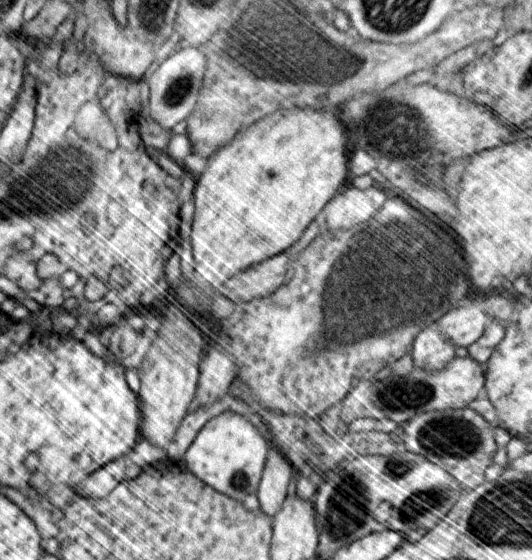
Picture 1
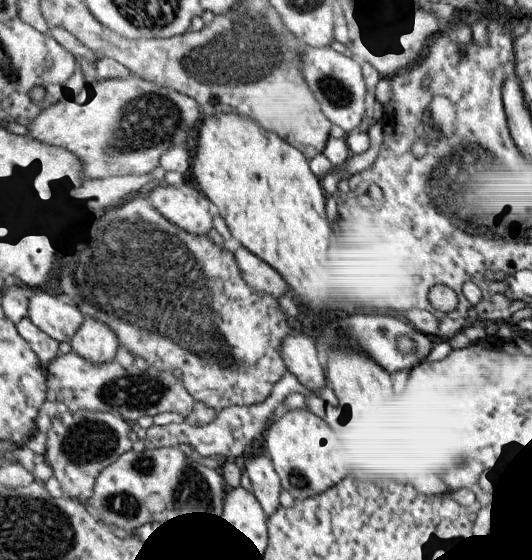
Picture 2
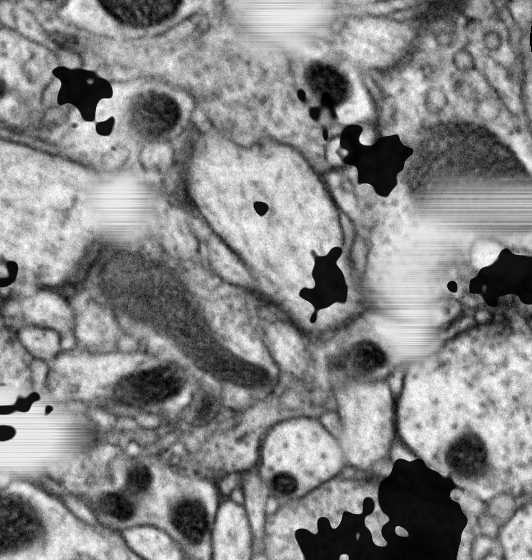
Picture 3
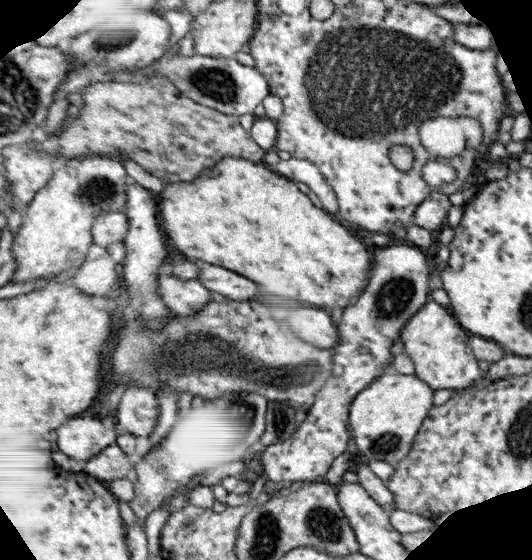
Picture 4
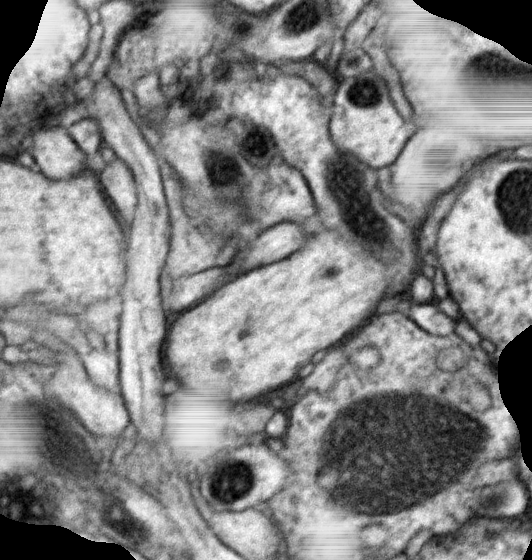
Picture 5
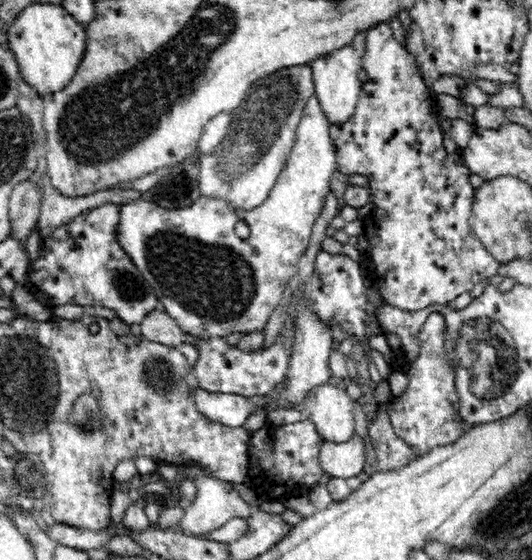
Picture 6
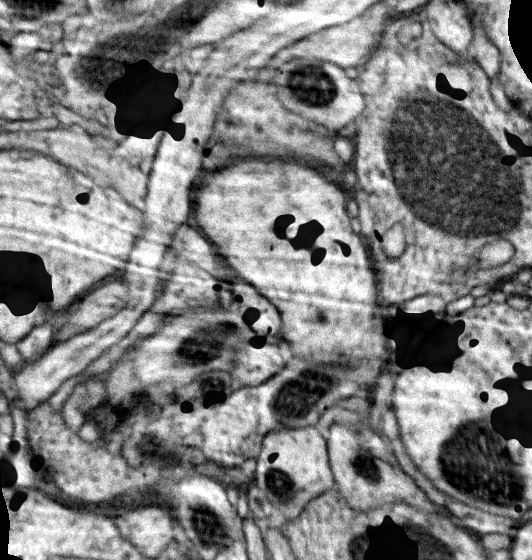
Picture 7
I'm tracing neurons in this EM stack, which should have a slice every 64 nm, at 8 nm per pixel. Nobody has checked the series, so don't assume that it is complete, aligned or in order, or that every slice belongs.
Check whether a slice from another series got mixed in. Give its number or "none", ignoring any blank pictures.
6

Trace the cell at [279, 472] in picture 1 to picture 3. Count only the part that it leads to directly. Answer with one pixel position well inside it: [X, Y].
[253, 491]

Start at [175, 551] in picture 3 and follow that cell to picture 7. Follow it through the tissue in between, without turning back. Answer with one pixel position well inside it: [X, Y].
[147, 527]

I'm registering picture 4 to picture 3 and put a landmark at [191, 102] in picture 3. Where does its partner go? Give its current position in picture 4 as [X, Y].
[118, 167]

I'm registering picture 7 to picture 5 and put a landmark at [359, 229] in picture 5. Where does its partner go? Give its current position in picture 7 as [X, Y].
[322, 368]

